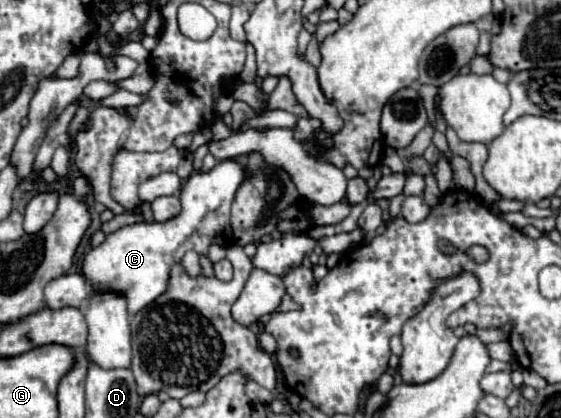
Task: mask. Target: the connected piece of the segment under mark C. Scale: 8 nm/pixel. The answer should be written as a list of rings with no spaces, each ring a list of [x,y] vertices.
[[[233,159],[219,161],[211,171],[193,173],[181,189],[181,213],[165,223],[135,223],[105,237],[105,241],[91,249],[83,261],[83,275],[91,285],[111,285],[111,289],[123,289],[129,301],[129,313],[153,303],[167,291],[171,267],[181,263],[187,251],[207,255],[213,243],[229,247],[233,241],[231,229],[231,203],[247,177],[245,165]]]

